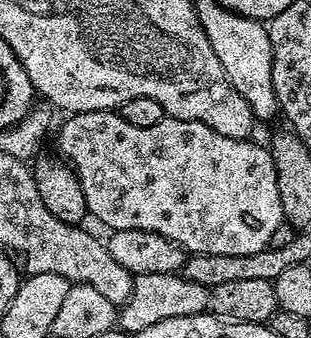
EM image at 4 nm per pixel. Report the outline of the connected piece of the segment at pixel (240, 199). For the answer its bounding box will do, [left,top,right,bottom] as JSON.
[57,110,284,255]

